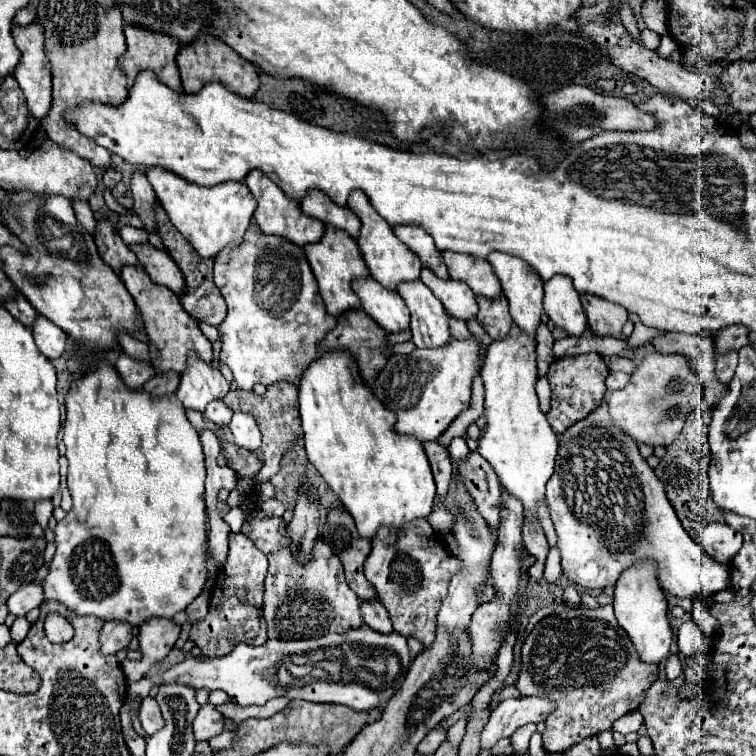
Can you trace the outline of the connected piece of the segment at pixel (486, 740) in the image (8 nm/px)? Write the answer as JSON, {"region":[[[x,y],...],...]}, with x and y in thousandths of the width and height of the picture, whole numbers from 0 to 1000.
{"region":[[[687,922],[660,930],[649,940],[647,954],[636,967],[634,975],[636,993],[649,993],[660,978],[673,975],[681,964],[687,964],[694,956],[721,954],[729,940],[731,930],[716,922]]]}

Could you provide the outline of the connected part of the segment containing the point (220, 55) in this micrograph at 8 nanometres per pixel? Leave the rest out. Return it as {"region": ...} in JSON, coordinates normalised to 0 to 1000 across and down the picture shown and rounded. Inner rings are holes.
{"region":[[[261,52],[261,57],[239,62],[239,67],[234,70],[234,89],[245,123],[263,123],[274,110],[292,110],[311,126],[335,131],[337,120],[343,118],[340,89],[335,89],[335,83],[324,83],[324,78],[319,78],[306,62],[298,62],[298,57],[287,57],[287,52]]]}

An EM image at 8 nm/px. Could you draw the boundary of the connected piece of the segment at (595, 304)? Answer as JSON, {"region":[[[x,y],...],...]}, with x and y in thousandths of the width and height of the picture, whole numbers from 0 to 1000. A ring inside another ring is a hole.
{"region":[[[771,390],[769,393],[779,435],[784,443],[792,446],[821,446],[821,435],[829,425],[829,411],[821,403],[790,396],[787,390]]]}

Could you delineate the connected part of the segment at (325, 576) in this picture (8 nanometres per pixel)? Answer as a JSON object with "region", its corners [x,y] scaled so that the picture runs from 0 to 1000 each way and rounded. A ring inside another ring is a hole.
{"region":[[[337,684],[335,689],[321,692],[319,705],[356,739],[348,803],[356,845],[417,845],[430,837],[459,837],[483,824],[475,806],[478,795],[456,771],[451,742],[433,718],[419,713],[414,745],[398,750],[398,745],[388,745],[388,734],[382,734],[382,724],[377,724],[377,692],[369,684]]]}

